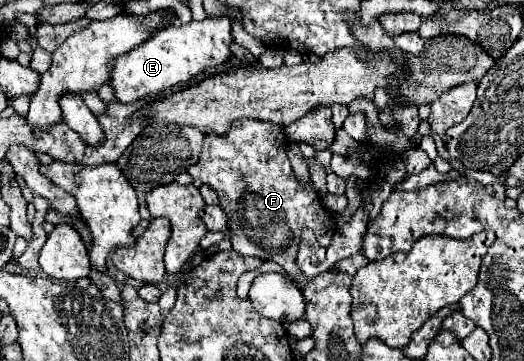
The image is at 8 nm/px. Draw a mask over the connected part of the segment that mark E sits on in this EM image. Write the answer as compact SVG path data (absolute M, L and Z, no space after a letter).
M208 17L204 21L190 21L188 25L172 23L168 27L162 27L162 31L152 35L136 49L128 51L126 55L120 55L114 61L110 83L120 103L146 99L150 95L170 91L180 83L190 83L196 75L200 75L200 71L208 67L224 65L228 59L232 59L232 43L234 37L230 17Z

